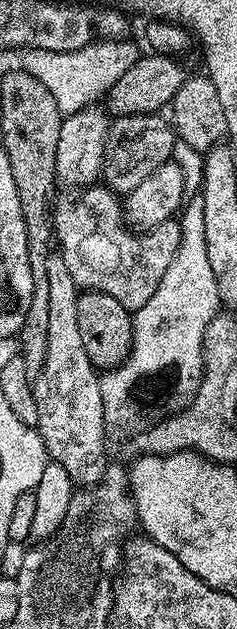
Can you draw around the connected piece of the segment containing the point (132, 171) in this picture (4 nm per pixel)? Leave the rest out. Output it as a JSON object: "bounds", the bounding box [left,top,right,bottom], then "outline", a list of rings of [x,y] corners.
{"bounds":[101,112,177,194],"outline":[[[150,112],[132,116],[116,116],[107,130],[107,145],[101,180],[116,194],[126,194],[137,190],[153,170],[172,159],[177,137],[173,125],[166,115]]]}

